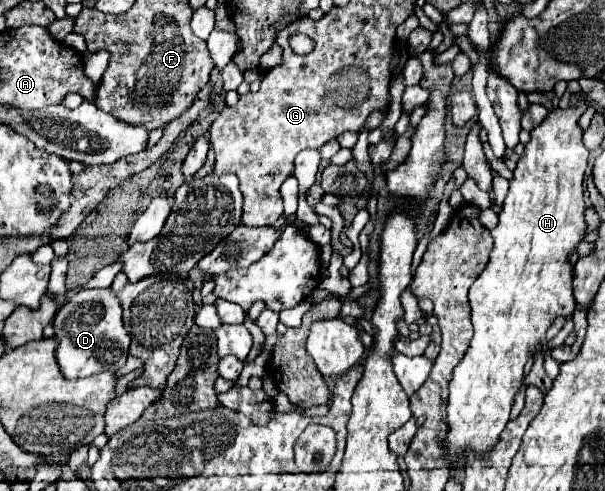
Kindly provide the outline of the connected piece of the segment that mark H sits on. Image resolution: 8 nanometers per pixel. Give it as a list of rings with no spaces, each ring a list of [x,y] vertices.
[[[583,100],[569,110],[553,110],[545,118],[541,126],[531,132],[531,142],[525,146],[525,154],[515,168],[515,178],[511,180],[509,194],[503,202],[503,210],[499,214],[499,224],[491,230],[495,240],[495,248],[491,252],[491,260],[481,276],[469,290],[471,300],[471,320],[475,328],[475,336],[465,358],[453,372],[449,384],[449,400],[447,400],[447,424],[449,434],[445,446],[449,450],[449,464],[457,466],[457,452],[473,450],[477,456],[489,452],[505,424],[509,422],[509,412],[513,406],[513,396],[523,386],[525,380],[525,364],[529,354],[539,348],[541,336],[547,332],[551,322],[557,316],[573,314],[575,296],[571,288],[571,264],[569,254],[575,252],[579,242],[585,238],[587,222],[585,222],[585,202],[583,202],[583,176],[587,168],[589,150],[583,144],[583,130],[577,126],[579,116],[587,110],[587,102]]]

